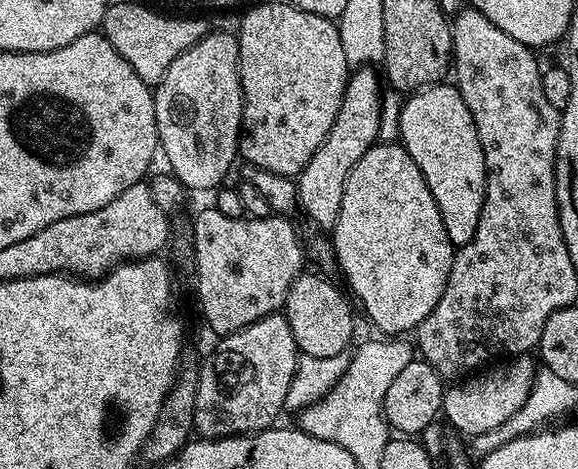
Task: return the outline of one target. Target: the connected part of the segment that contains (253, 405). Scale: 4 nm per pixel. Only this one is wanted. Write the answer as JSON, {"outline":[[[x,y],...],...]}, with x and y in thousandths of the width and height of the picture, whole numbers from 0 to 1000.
{"outline":[[[493,672],[458,674],[436,695],[386,716],[379,733],[363,751],[363,761],[341,787],[343,821],[336,859],[336,921],[349,934],[381,930],[431,930],[436,921],[453,921],[458,913],[483,902],[481,885],[490,885],[498,827],[512,795],[516,761],[512,721],[505,721],[505,695],[498,695]]]}

